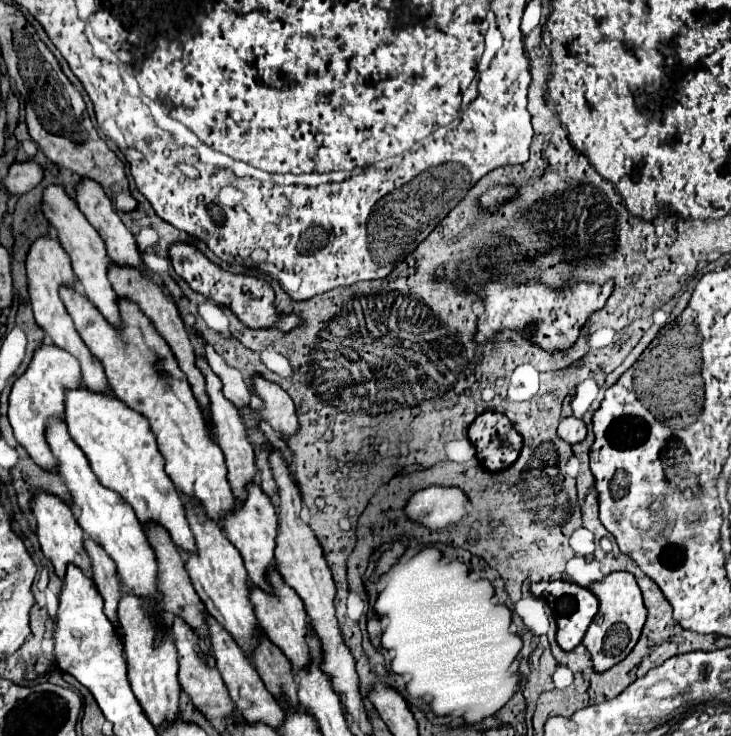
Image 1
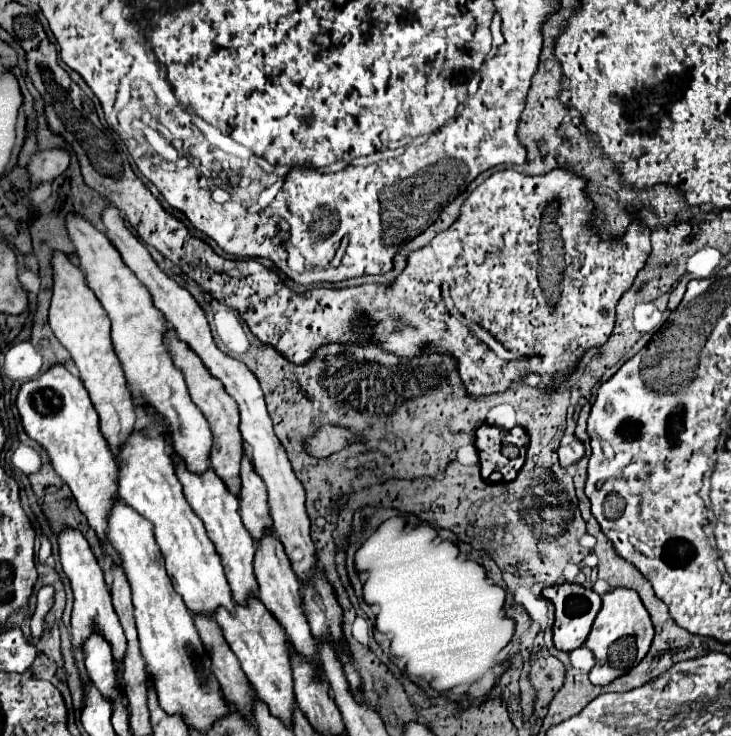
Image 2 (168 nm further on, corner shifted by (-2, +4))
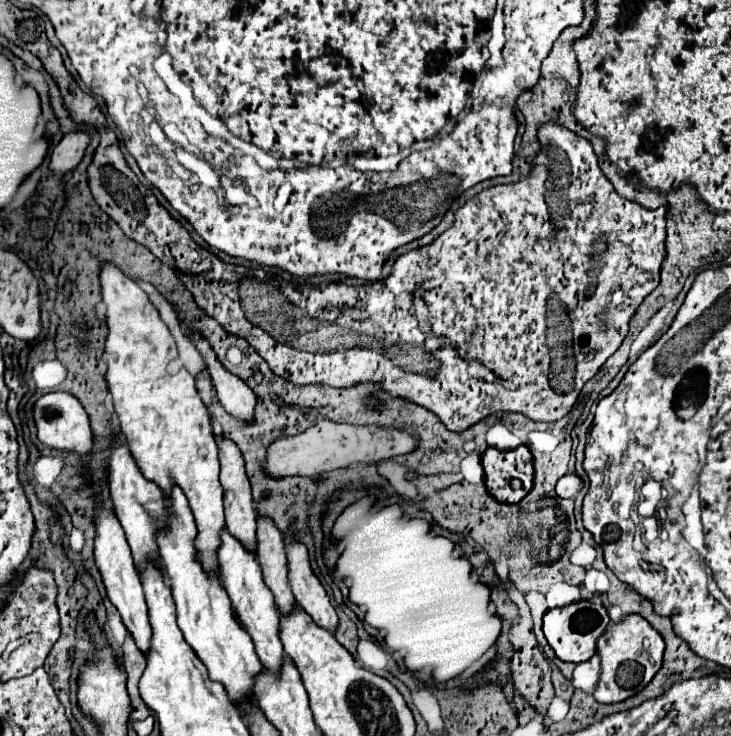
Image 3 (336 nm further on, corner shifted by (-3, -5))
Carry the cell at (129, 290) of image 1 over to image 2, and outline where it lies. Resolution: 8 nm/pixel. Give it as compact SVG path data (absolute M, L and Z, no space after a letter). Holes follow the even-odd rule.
M172 326L168 328L168 354L172 354L172 362L176 362L176 368L182 370L186 386L190 390L192 402L202 410L202 414L206 416L206 420L210 424L212 438L214 438L210 464L216 470L216 474L226 482L230 492L238 494L238 490L240 490L240 460L242 460L244 450L242 450L242 436L240 436L240 430L238 430L236 402L230 398L230 394L226 394L224 386L220 386L220 382L216 378L212 378L212 374L208 374L208 368L196 356L196 352L190 350L188 344L184 344L176 336L176 330L172 330Z

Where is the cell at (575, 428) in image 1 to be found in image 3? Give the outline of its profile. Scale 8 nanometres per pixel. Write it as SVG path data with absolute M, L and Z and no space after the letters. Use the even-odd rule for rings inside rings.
M565 475L557 481L557 487L555 487L555 493L561 497L561 499L569 499L569 497L575 497L579 491L583 489L583 481L577 477L577 475Z

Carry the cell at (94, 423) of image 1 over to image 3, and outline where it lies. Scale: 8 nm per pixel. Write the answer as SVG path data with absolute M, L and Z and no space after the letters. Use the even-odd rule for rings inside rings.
M173 487L173 505L167 505L169 511L169 529L157 535L161 563L171 581L173 599L177 605L177 623L185 635L185 641L191 645L195 655L203 661L209 671L209 679L217 681L225 687L227 697L235 707L245 701L255 701L255 677L263 671L261 661L253 649L253 641L249 639L247 631L243 631L241 623L237 621L231 601L227 597L221 579L207 577L197 561L195 551L195 535L197 525L189 503L179 487Z

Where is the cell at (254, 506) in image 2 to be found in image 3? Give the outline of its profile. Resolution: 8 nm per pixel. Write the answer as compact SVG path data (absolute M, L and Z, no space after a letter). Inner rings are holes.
M265 517L257 519L257 561L263 569L265 585L273 591L279 613L289 615L295 609L295 599L287 579L287 557L281 531Z

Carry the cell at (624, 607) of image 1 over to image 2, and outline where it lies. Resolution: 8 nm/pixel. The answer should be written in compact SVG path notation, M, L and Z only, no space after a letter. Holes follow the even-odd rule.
M618 586L606 592L602 596L600 614L596 616L596 622L592 624L588 640L584 642L596 658L596 664L590 670L590 682L604 686L616 680L618 676L626 674L636 662L640 662L646 656L652 636L654 636L654 628L652 628L650 614L640 602L640 596L636 594L636 590L626 590L624 586Z

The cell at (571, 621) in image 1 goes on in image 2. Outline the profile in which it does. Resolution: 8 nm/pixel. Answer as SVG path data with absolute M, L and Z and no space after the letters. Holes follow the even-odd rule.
M554 584L542 590L542 596L552 600L556 606L556 622L554 622L554 646L564 652L572 652L580 648L588 632L592 628L592 622L600 610L600 596L592 588L584 588L582 584Z

